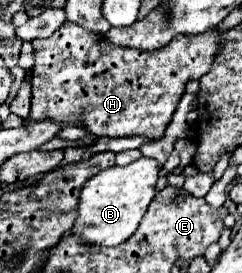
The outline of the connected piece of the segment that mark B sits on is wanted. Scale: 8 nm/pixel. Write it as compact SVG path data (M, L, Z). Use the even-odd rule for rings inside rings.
M138 158L128 166L112 166L92 176L80 192L78 216L72 226L72 236L82 238L86 244L118 246L128 240L138 228L150 200L154 198L154 186L160 166L150 158Z

